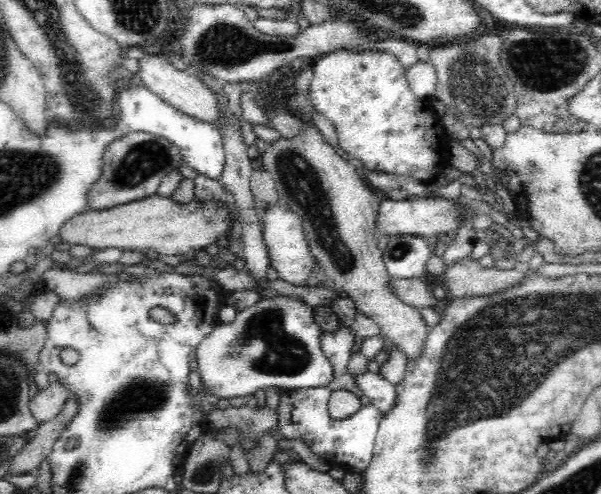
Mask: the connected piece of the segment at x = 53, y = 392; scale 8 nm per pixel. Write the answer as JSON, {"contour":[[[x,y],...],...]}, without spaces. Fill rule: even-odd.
{"contour":[[[57,381],[30,398],[29,408],[40,423],[54,419],[69,399],[68,391]]]}

